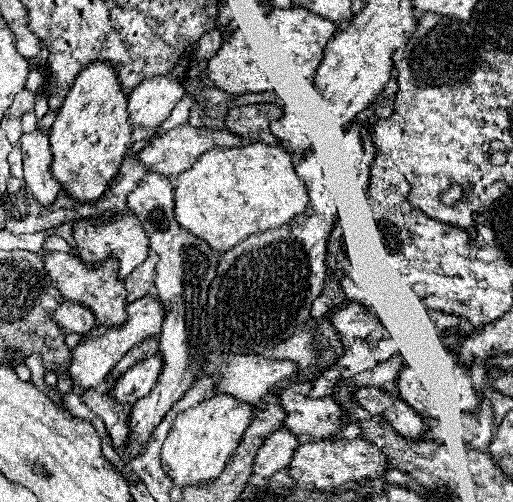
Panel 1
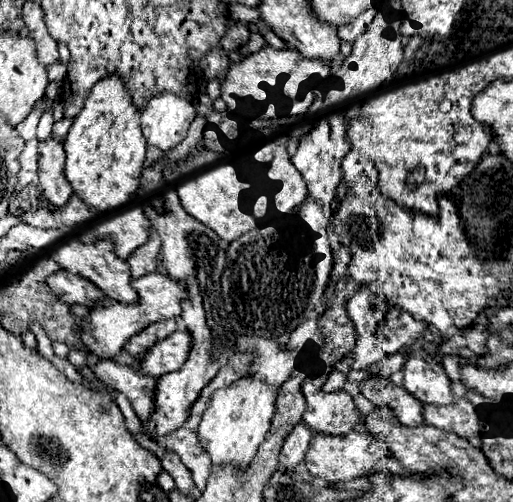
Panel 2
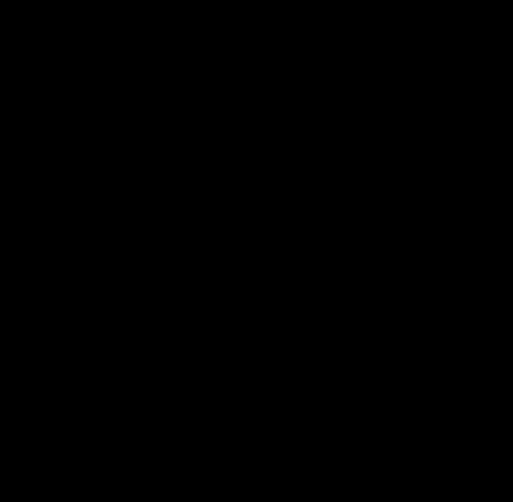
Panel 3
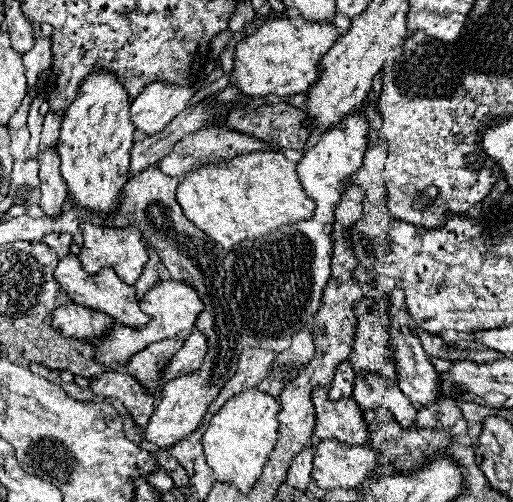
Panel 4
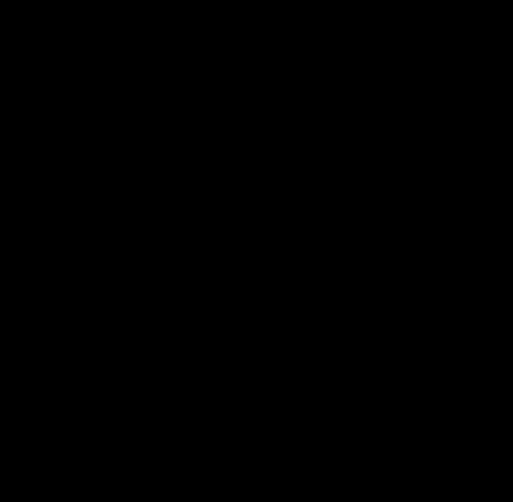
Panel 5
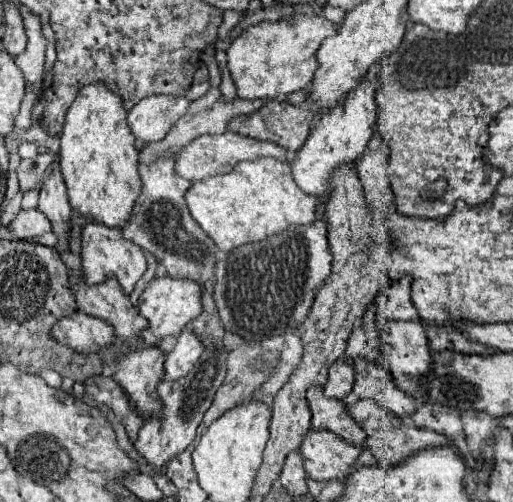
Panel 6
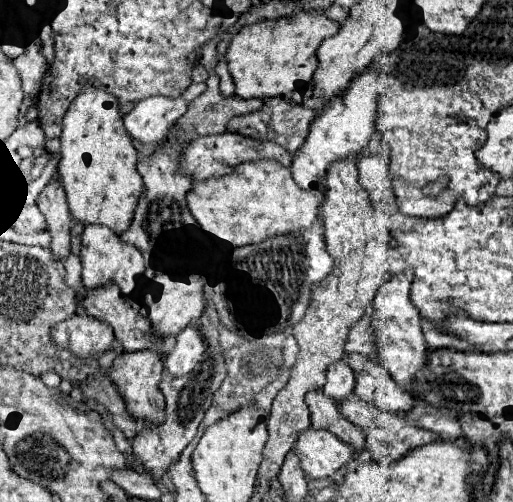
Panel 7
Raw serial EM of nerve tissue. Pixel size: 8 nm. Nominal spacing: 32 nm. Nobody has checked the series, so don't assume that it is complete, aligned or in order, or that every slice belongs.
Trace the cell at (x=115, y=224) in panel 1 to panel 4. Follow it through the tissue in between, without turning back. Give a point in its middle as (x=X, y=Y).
(x=123, y=250)

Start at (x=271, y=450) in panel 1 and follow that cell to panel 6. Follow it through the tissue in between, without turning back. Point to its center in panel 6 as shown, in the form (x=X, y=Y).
(x=293, y=476)

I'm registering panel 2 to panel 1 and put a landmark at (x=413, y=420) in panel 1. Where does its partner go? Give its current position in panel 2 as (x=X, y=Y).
(x=417, y=412)

